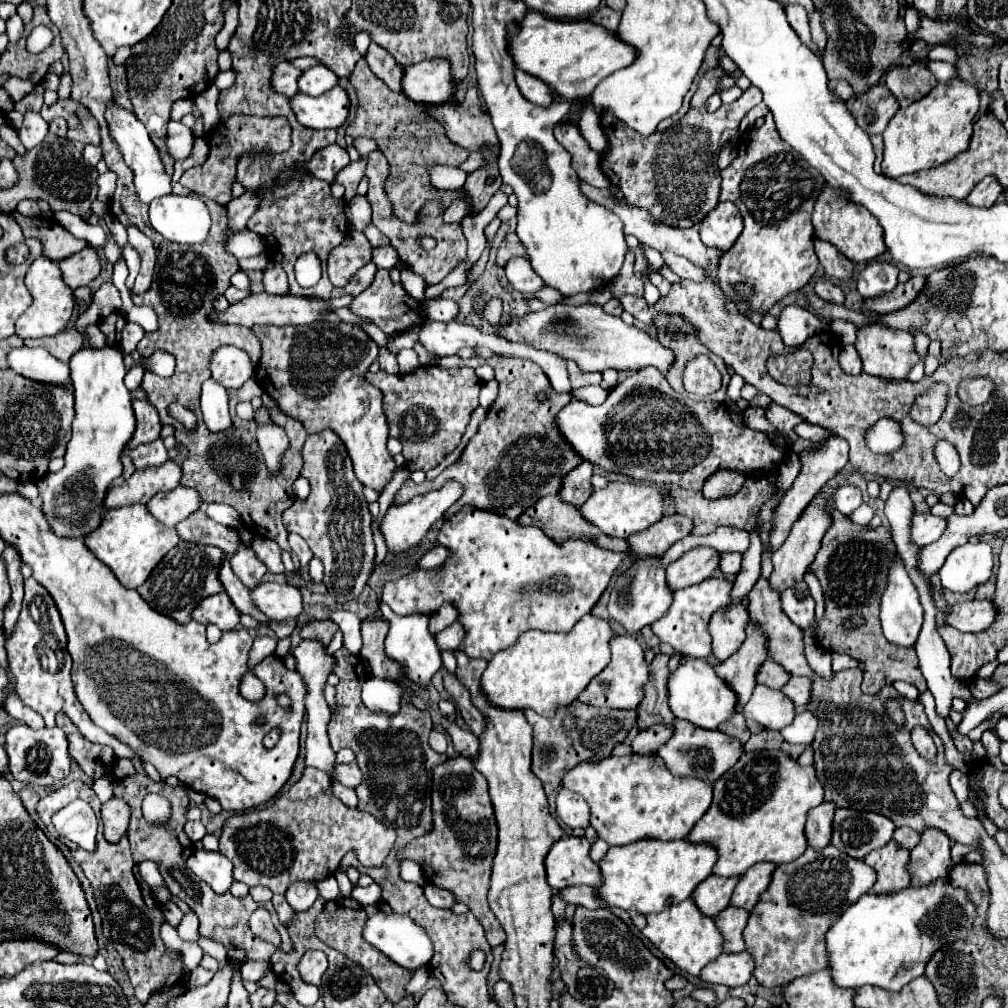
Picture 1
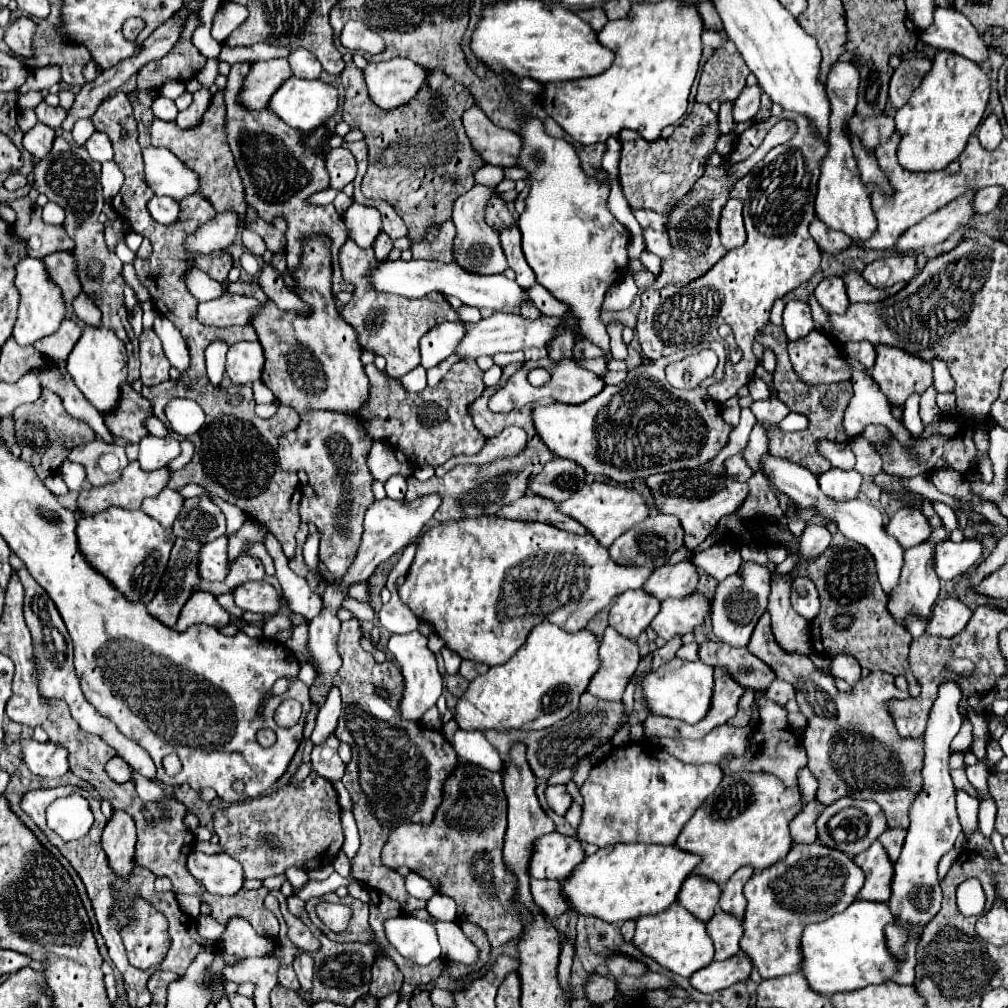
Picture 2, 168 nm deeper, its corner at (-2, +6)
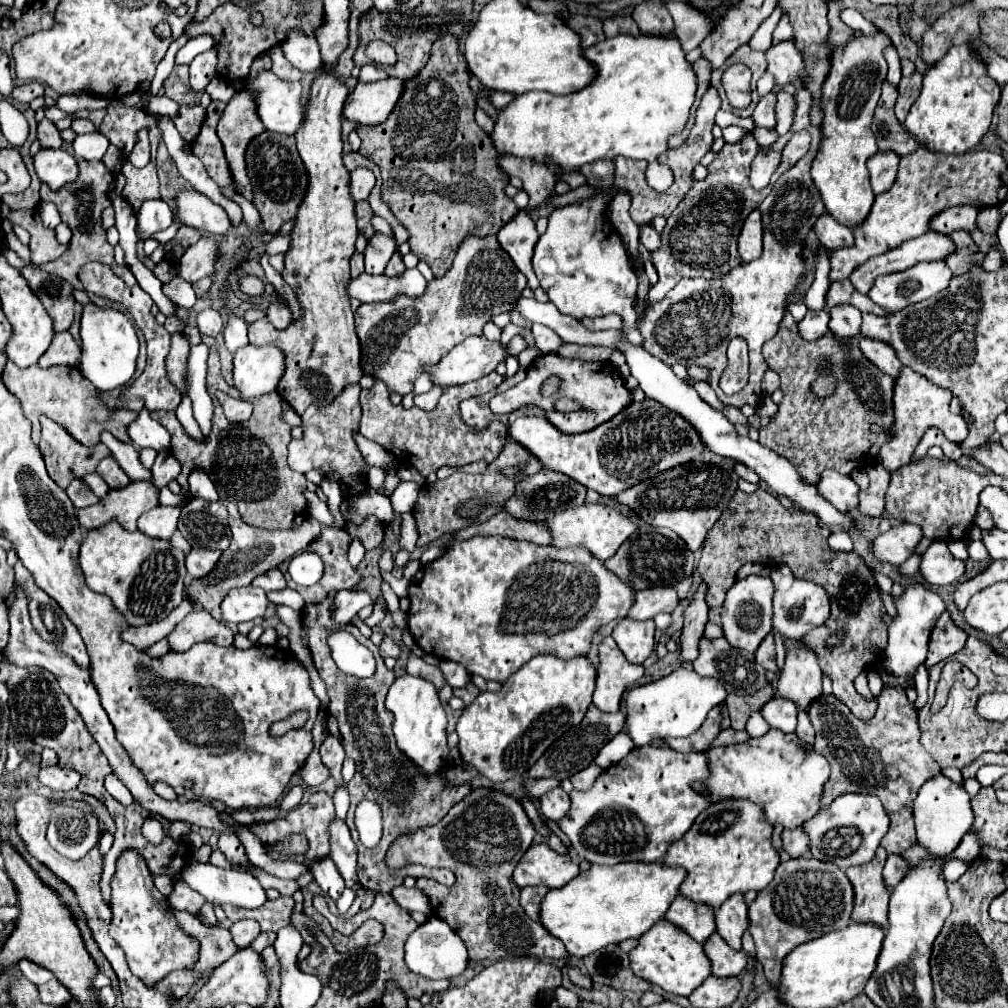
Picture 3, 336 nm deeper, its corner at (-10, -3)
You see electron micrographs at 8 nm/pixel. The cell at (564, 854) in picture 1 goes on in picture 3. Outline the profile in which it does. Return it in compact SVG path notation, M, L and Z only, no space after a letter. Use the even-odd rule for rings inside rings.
M532 843L514 869L514 883L518 887L544 885L548 889L564 887L580 873L570 855L558 855L546 843Z

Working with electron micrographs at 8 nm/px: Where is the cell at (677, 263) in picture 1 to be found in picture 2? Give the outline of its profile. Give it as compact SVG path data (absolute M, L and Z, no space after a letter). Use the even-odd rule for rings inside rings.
M644 230L644 242L646 242L648 252L660 256L662 260L672 258L672 242L670 242L668 234L654 232L654 230Z

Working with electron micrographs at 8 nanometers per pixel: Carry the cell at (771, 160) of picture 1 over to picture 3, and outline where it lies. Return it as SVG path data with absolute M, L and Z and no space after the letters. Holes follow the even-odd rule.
M798 89L794 93L796 109L794 109L794 123L790 133L806 129L812 135L810 151L792 167L788 169L780 181L776 183L774 191L762 201L760 213L762 223L766 229L764 235L764 253L760 259L750 263L742 263L736 269L728 271L716 279L680 279L664 299L652 303L642 319L638 321L638 329L644 337L642 347L658 357L668 365L700 365L708 369L708 385L716 391L718 399L724 405L750 405L758 407L762 403L762 389L760 381L768 369L762 357L762 345L778 333L778 323L782 321L784 309L788 305L788 297L792 295L794 287L802 281L802 239L814 227L814 221L824 213L824 203L818 195L810 179L810 165L822 141L822 129L812 127L808 119L810 109L810 93L806 89ZM744 337L750 351L750 381L738 395L724 395L718 387L718 377L722 373L722 363L726 359L726 347L730 339Z

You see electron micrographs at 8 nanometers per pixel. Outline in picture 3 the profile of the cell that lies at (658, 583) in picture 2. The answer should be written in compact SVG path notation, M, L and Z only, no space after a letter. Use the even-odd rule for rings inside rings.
M644 589L634 593L634 603L628 611L628 617L634 621L646 621L658 613L672 613L678 605L676 589Z

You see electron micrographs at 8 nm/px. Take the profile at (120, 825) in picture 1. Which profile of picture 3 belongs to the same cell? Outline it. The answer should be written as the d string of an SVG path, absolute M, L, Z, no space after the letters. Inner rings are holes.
M122 853L118 859L118 873L112 881L110 909L114 915L110 935L114 935L116 943L124 949L130 971L148 987L154 987L170 971L192 969L198 963L200 941L182 931L168 899L154 887L152 873L146 869L146 863L138 857L138 853Z

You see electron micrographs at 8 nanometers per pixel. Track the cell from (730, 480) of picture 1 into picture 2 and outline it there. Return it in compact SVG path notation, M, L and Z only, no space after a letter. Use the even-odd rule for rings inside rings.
M736 454L736 456L730 456L726 462L724 462L724 468L726 468L726 474L730 476L730 478L734 478L734 480L738 480L738 482L748 482L750 478L752 478L752 470L750 470L750 466L746 464L746 460L740 456L740 454Z

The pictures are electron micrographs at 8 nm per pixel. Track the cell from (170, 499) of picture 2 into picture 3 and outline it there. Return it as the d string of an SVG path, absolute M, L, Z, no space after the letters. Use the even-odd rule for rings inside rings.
M154 507L138 519L138 531L146 533L148 537L168 539L176 531L178 517L178 507Z

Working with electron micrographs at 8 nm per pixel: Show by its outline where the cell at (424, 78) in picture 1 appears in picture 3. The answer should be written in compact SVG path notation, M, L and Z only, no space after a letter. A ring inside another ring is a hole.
M388 77L374 83L358 83L344 103L344 119L356 125L378 125L392 113L402 95L402 81Z

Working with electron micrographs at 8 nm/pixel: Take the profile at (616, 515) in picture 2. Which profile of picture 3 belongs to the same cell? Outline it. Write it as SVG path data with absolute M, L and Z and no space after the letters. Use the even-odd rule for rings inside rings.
M584 503L578 509L568 509L568 511L556 513L546 523L546 527L548 527L548 533L552 535L552 541L550 541L552 547L584 545L594 557L598 557L600 561L606 561L618 551L618 547L626 541L626 537L630 537L630 533L634 533L636 523L630 521L628 517L624 517L614 507L604 507L600 503L594 503L594 505Z

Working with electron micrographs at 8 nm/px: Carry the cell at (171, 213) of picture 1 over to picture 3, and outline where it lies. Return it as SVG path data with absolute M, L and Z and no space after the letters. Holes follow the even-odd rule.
M148 199L140 205L136 219L138 219L138 231L140 231L140 241L138 241L140 245L154 233L164 231L166 227L172 225L172 211L168 203L164 203L162 199Z

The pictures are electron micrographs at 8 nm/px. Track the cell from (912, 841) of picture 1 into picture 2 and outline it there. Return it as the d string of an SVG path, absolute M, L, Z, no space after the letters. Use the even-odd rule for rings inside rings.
M894 828L894 830L886 830L880 836L880 842L884 844L886 852L892 856L892 860L896 862L900 856L900 850L904 846L904 838L906 838L906 830L904 828Z

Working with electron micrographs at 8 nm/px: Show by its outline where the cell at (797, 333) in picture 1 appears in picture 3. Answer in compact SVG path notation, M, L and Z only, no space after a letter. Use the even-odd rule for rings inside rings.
M808 311L806 317L798 323L800 327L800 335L806 339L806 341L814 341L814 339L820 339L828 333L828 321L830 321L830 315L828 311Z

